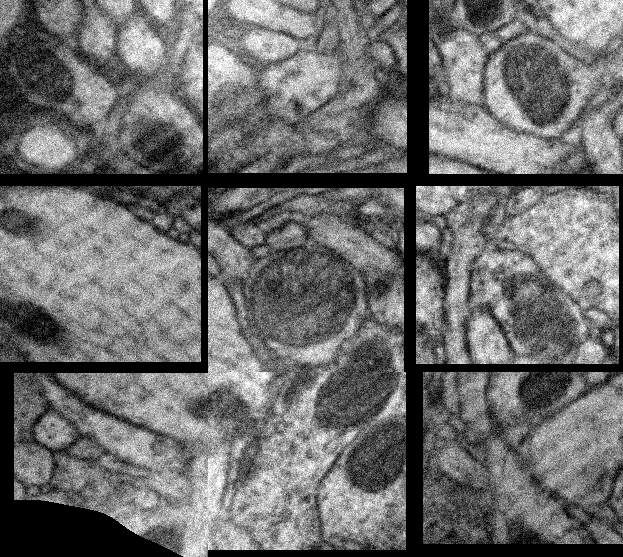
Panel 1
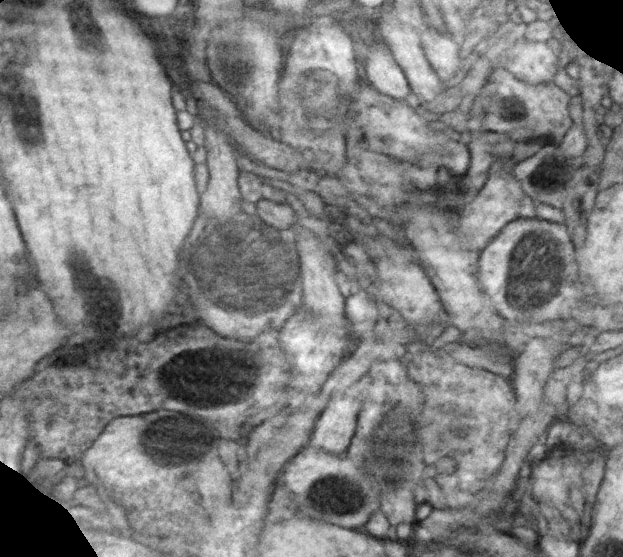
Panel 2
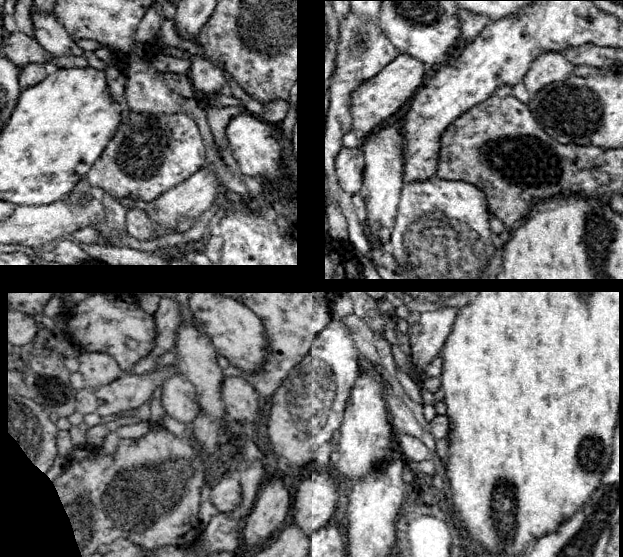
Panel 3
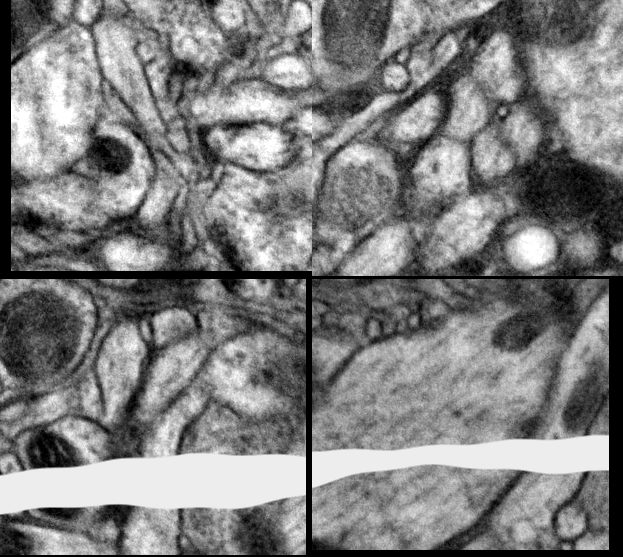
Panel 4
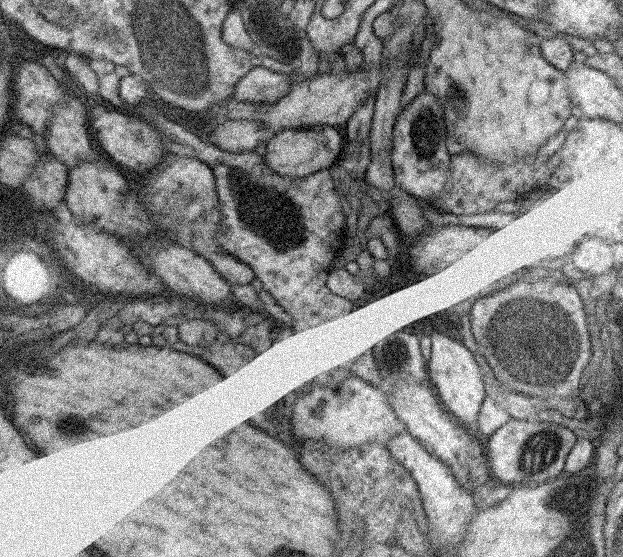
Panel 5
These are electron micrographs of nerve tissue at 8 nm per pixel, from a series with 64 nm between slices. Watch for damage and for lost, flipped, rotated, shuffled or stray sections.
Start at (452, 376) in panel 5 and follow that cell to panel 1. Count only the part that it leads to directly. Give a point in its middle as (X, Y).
(489, 350)

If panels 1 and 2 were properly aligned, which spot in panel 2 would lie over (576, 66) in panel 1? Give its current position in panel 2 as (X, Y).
(574, 286)

